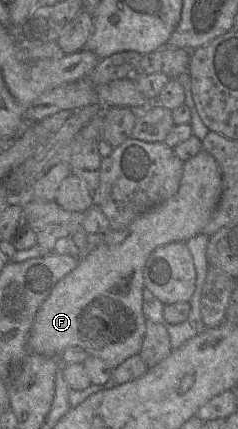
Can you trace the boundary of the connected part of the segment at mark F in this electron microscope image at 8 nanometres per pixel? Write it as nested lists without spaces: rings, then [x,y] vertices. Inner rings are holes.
[[[201,150],[186,161],[175,195],[138,216],[127,228],[120,231],[110,230],[97,248],[79,258],[77,267],[56,283],[35,315],[28,337],[29,349],[42,356],[58,358],[68,347],[80,347],[88,356],[97,357],[112,368],[139,354],[146,331],[143,274],[147,259],[159,246],[172,242],[186,243],[202,233],[219,202],[222,187],[220,167],[211,154]]]

